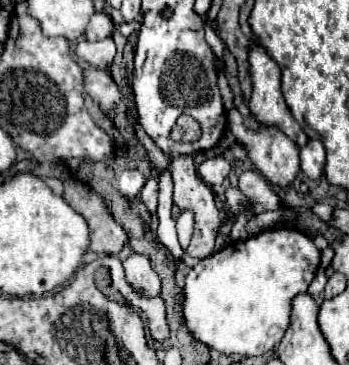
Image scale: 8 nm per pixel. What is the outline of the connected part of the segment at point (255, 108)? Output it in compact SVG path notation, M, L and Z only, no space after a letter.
M255 43L251 45L249 49L249 73L251 73L251 79L253 79L253 93L251 93L251 99L249 99L249 111L251 115L265 127L277 127L281 133L285 133L297 147L303 147L307 145L309 137L303 133L303 129L299 127L299 123L293 119L285 99L283 99L283 93L281 93L281 69L279 65L267 55L267 51Z

